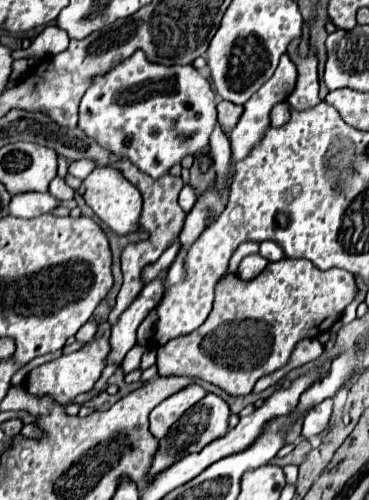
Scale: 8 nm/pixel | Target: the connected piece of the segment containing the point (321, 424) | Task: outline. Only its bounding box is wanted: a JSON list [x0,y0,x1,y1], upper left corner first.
[302,398,332,438]

